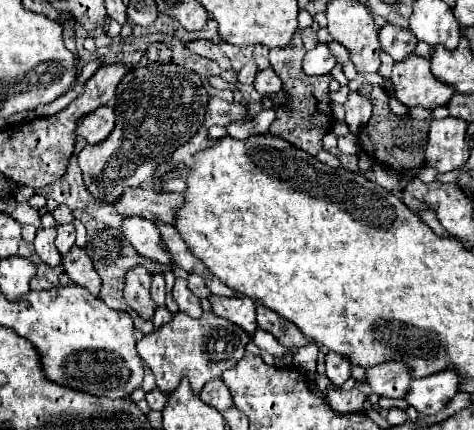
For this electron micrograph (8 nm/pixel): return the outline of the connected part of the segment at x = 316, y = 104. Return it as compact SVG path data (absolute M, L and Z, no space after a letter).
M300 30L294 34L292 42L284 50L272 50L270 52L270 66L272 70L280 76L282 80L282 92L286 94L286 100L278 106L264 106L272 108L276 112L276 118L268 130L270 136L280 136L292 146L306 150L310 156L316 156L322 150L322 136L330 132L334 126L334 116L332 116L332 102L330 102L330 74L324 76L308 76L302 70L302 60L304 60L304 44L300 40Z

